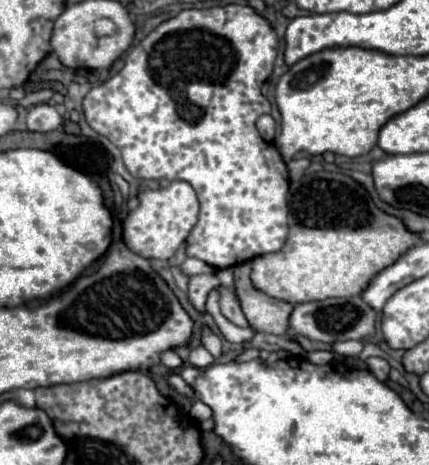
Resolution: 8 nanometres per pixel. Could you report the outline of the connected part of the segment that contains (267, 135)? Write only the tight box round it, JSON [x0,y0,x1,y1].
[255,114,275,142]

